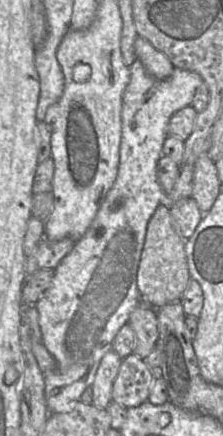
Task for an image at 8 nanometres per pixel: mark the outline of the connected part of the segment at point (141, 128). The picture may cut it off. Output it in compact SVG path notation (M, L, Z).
M136 58L130 66L130 82L123 93L122 104L122 134L120 144L120 161L118 167L117 177L109 192L107 193L103 203L101 204L94 220L90 224L84 236L75 243L74 248L61 260L58 266L54 269L54 276L49 289L35 304L39 315L39 325L42 333L42 343L49 353L54 357L57 362L57 367L49 372L43 372L45 381L45 399L49 414L60 413L66 411L71 405L80 401L84 404L92 404L92 384L95 379L97 369L103 356L112 348L114 338L121 329L121 327L129 323L131 312L141 303L141 295L137 286L137 273L143 250L146 229L148 222L154 214L157 207L166 202L166 195L158 181L157 177L157 164L163 155L163 144L168 134L168 125L172 115L178 110L191 106L197 88L204 81L201 76L195 72L184 70L181 68L174 68L172 75L165 80L158 80L152 77L144 68L141 61Z

